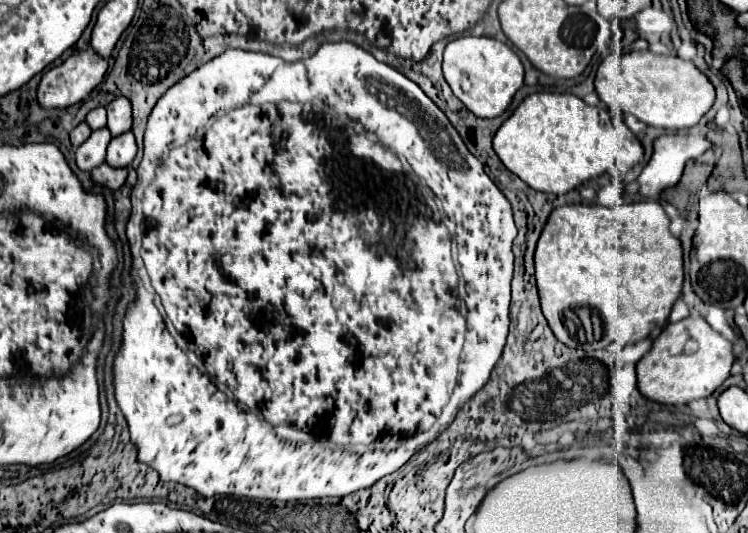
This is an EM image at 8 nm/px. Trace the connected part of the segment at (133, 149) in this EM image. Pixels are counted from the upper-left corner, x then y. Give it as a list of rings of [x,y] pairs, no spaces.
[[[123,132],[115,136],[107,146],[107,162],[113,166],[129,166],[137,154],[137,144],[133,132]]]

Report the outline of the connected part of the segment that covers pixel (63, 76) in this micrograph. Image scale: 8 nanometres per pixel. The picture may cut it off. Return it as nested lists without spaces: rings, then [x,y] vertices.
[[[91,48],[77,52],[77,54],[69,56],[63,64],[59,64],[59,66],[55,66],[43,74],[39,88],[37,88],[39,104],[43,108],[49,108],[49,110],[51,108],[67,108],[71,104],[77,104],[103,80],[105,72],[107,72],[107,60],[103,56],[93,52]]]

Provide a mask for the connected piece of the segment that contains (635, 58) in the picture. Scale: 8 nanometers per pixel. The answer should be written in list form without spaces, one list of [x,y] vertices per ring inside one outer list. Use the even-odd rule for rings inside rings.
[[[649,50],[629,52],[623,56],[609,54],[597,68],[595,92],[613,112],[633,114],[647,126],[665,128],[665,130],[683,130],[683,128],[695,126],[709,112],[709,108],[715,102],[715,86],[691,60],[683,60],[677,56],[661,56],[661,54],[653,54]]]

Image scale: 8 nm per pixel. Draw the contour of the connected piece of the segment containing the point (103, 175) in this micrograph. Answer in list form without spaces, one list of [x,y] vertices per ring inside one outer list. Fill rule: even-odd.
[[[103,162],[101,166],[91,170],[91,176],[95,182],[109,186],[111,190],[119,190],[125,184],[127,178],[127,168],[113,168],[107,162]]]

